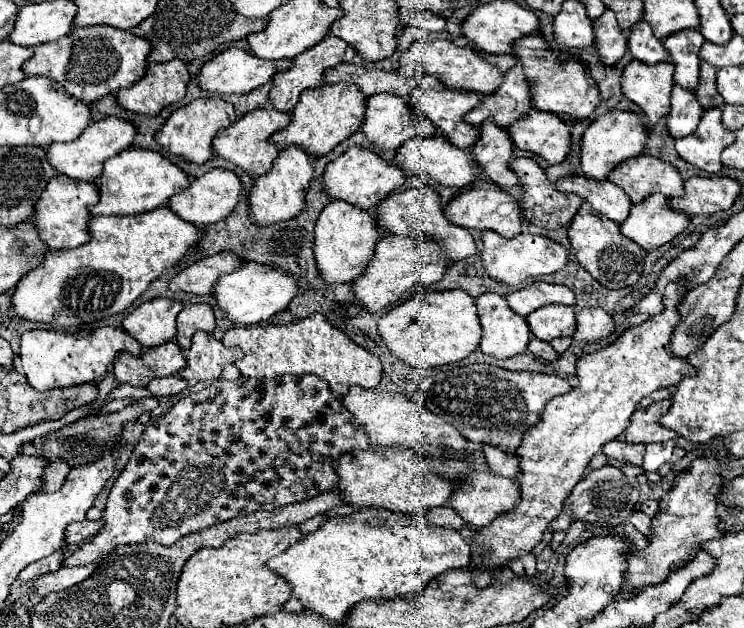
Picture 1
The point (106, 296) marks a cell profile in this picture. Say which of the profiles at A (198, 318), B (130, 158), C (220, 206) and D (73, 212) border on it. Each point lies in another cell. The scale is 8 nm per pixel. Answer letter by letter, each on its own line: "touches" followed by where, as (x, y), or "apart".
A: apart
B: touches (129, 214)
C: touches (183, 217)
D: touches (80, 244)

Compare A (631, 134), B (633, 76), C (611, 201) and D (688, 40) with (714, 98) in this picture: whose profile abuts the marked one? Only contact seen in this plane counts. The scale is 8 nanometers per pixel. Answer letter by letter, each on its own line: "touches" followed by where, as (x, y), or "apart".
A: apart
B: apart
C: apart
D: touches (699, 75)

